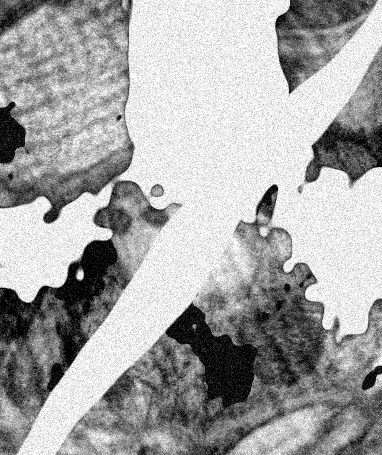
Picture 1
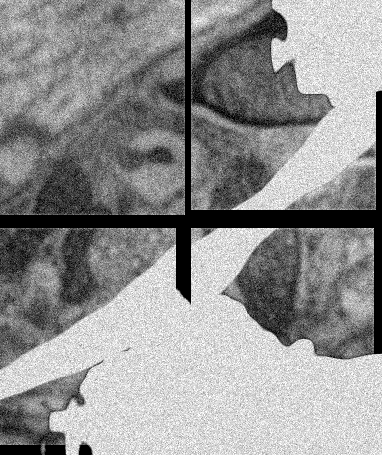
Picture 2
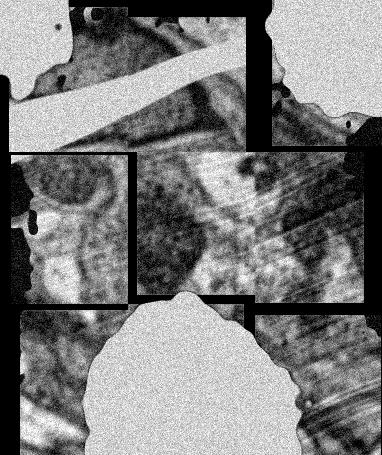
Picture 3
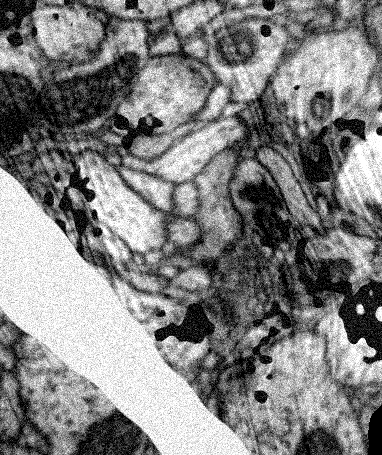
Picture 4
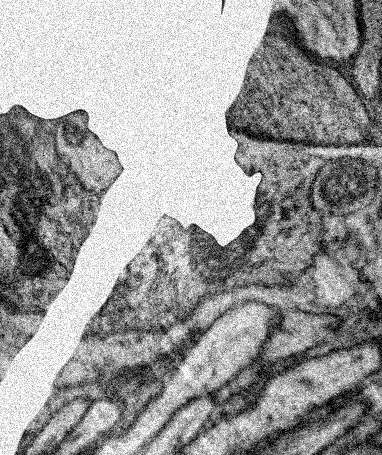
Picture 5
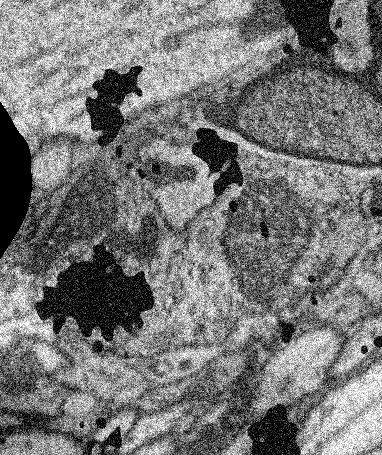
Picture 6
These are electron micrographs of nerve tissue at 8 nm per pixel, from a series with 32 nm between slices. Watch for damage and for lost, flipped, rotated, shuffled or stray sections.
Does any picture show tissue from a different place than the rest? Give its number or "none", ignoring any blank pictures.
4

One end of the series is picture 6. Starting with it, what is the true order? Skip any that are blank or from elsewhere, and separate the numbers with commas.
6, 2, 5, 1, 3

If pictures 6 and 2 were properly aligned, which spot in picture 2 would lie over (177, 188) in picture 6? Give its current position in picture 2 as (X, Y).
(151, 169)

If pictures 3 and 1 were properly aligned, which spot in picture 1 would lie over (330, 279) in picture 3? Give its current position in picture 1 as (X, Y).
(56, 332)

